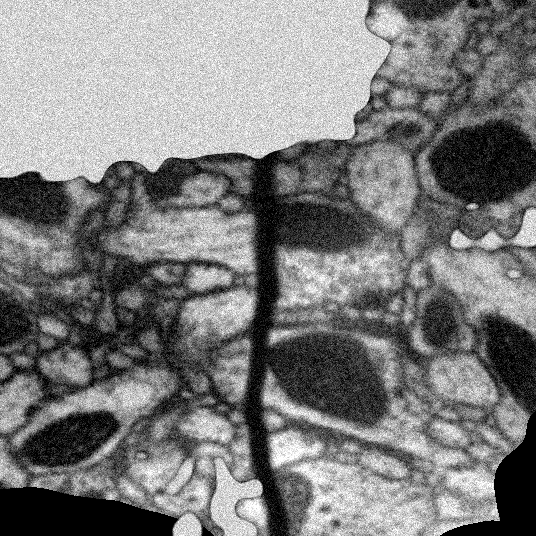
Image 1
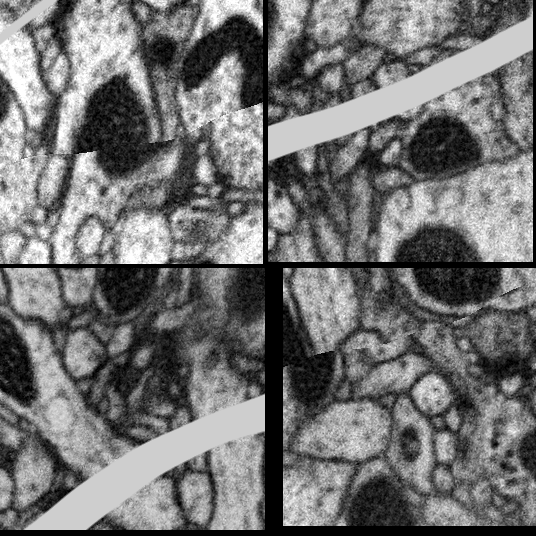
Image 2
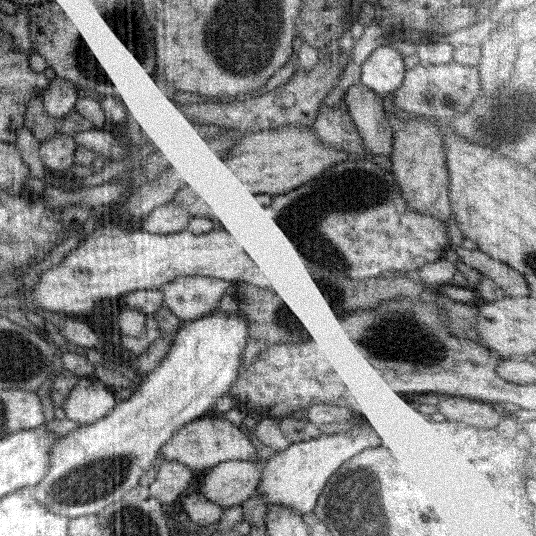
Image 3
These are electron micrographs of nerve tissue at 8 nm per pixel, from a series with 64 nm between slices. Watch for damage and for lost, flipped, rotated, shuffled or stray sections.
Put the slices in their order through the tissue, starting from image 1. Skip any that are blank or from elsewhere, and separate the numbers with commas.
1, 2, 3

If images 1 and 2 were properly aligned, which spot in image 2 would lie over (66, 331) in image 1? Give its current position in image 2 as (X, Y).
(119, 349)

